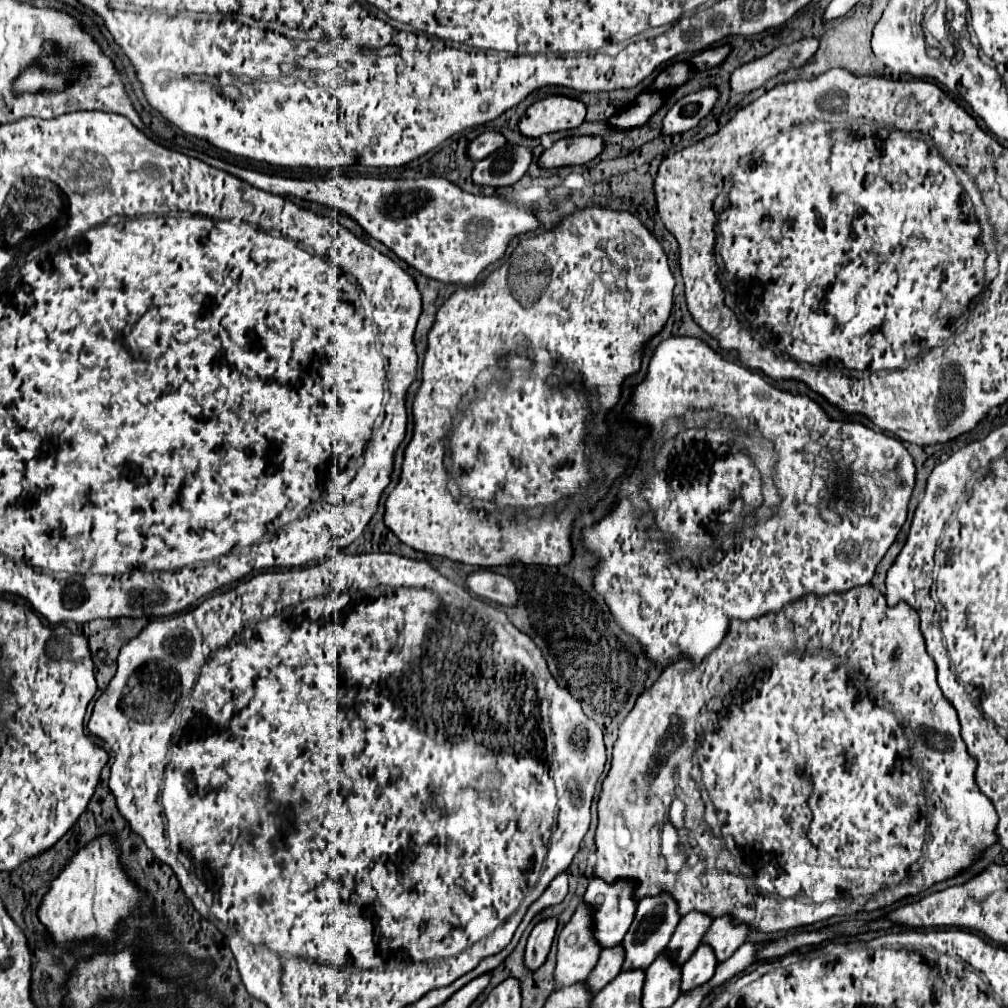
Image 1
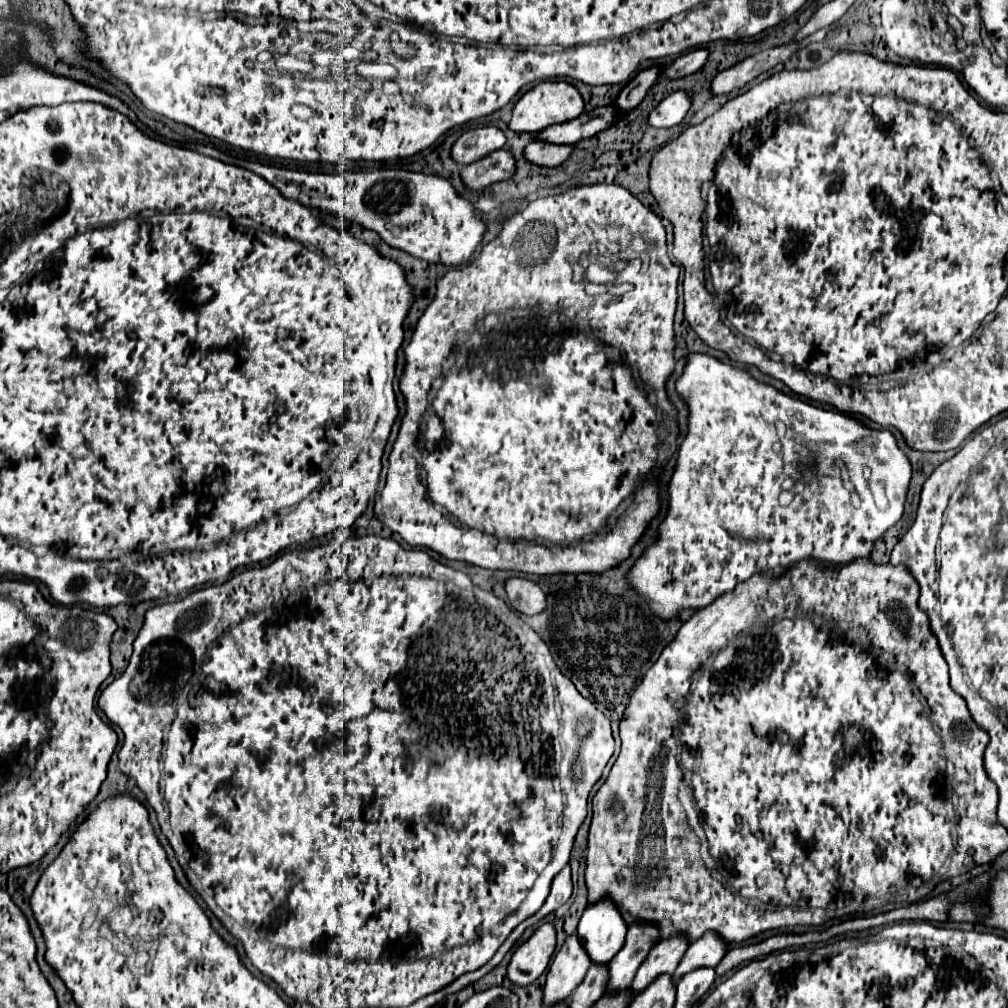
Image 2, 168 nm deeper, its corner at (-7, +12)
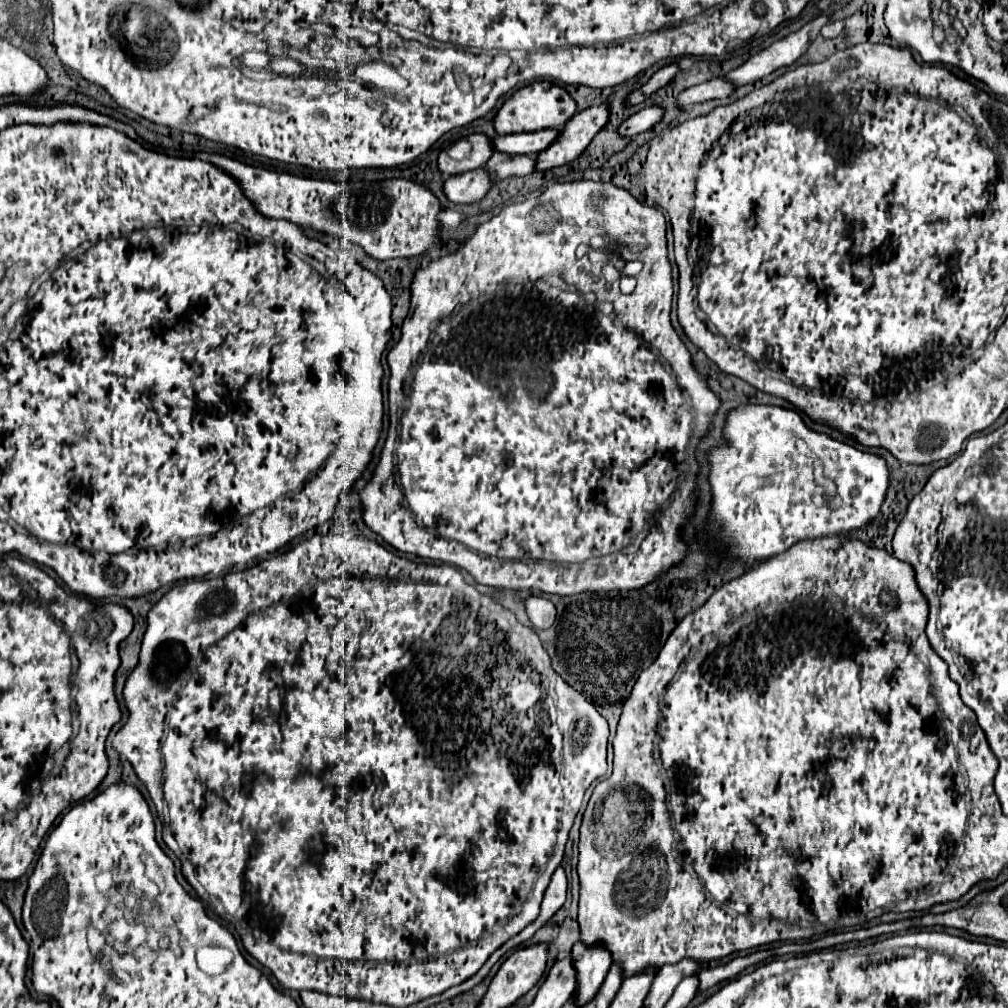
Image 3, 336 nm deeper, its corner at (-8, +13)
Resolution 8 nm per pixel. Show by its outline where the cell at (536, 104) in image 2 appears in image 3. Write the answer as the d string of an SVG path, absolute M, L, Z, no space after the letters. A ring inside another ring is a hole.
M534 82L520 90L516 90L504 106L498 110L494 118L494 128L498 134L514 134L514 132L536 132L544 128L564 128L566 122L576 114L576 102L572 96L554 82Z

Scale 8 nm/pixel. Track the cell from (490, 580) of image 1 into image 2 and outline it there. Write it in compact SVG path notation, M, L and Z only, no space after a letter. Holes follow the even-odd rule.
M513 577L505 585L509 603L515 611L523 615L539 615L539 611L545 611L545 593L529 579Z

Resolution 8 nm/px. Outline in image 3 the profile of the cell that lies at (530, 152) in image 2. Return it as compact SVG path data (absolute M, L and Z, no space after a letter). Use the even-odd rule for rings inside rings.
M494 152L492 158L486 162L494 174L498 174L498 180L504 180L508 176L528 176L536 170L536 158L528 154L502 154Z

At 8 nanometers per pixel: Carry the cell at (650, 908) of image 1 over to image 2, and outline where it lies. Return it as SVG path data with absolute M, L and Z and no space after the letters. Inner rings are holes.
M633 923L627 931L627 939L623 949L609 963L609 981L605 991L625 991L631 985L639 965L655 945L657 927L649 923Z

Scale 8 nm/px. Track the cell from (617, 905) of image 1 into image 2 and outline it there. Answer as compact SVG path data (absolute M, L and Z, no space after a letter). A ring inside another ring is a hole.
M611 899L589 905L579 921L577 937L595 965L607 965L623 947L627 923Z

